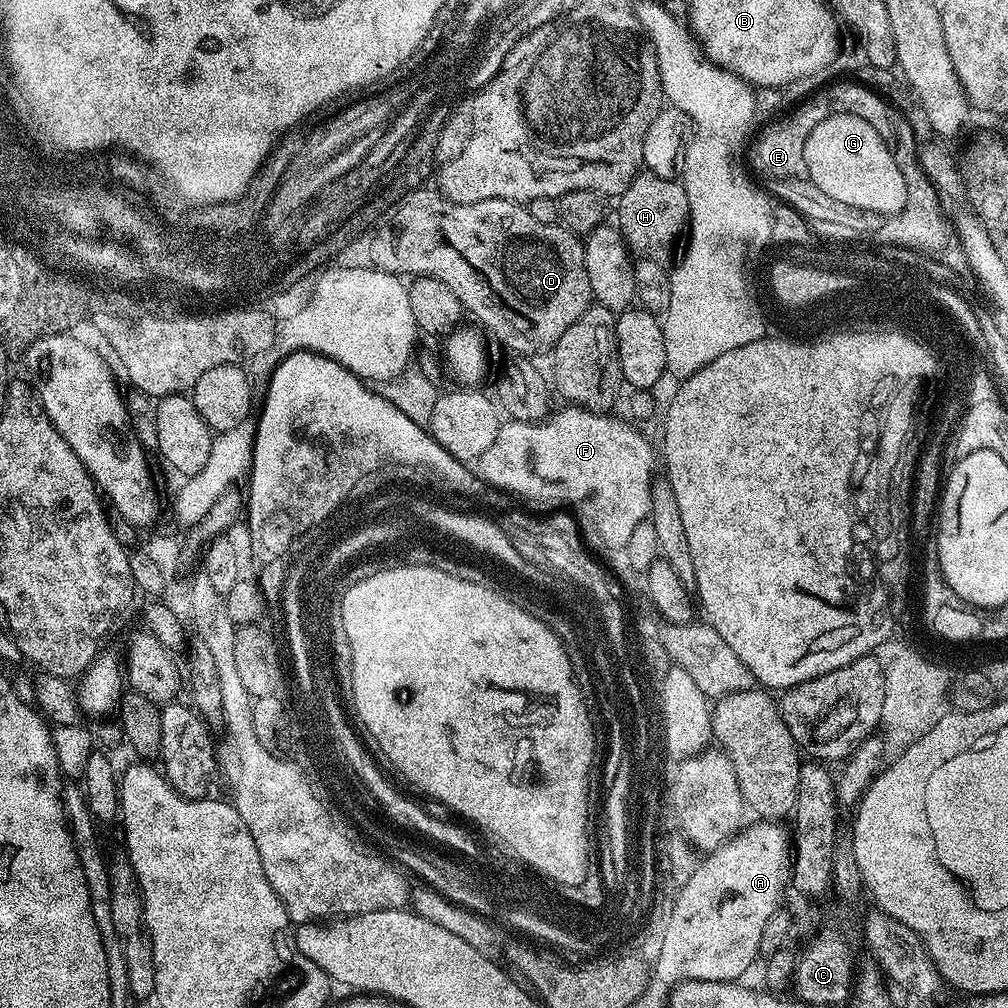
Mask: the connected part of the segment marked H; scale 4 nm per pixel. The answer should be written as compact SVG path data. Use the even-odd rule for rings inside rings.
M644 170L637 173L616 204L616 226L623 234L624 242L641 257L650 258L666 251L685 231L690 220L689 199L683 185L676 180L664 179L653 172Z

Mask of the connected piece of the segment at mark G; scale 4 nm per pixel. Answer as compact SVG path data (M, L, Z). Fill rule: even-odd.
M840 116L821 124L808 142L807 158L816 182L838 200L872 208L888 217L896 216L906 206L909 177L900 169L886 142L863 120Z

